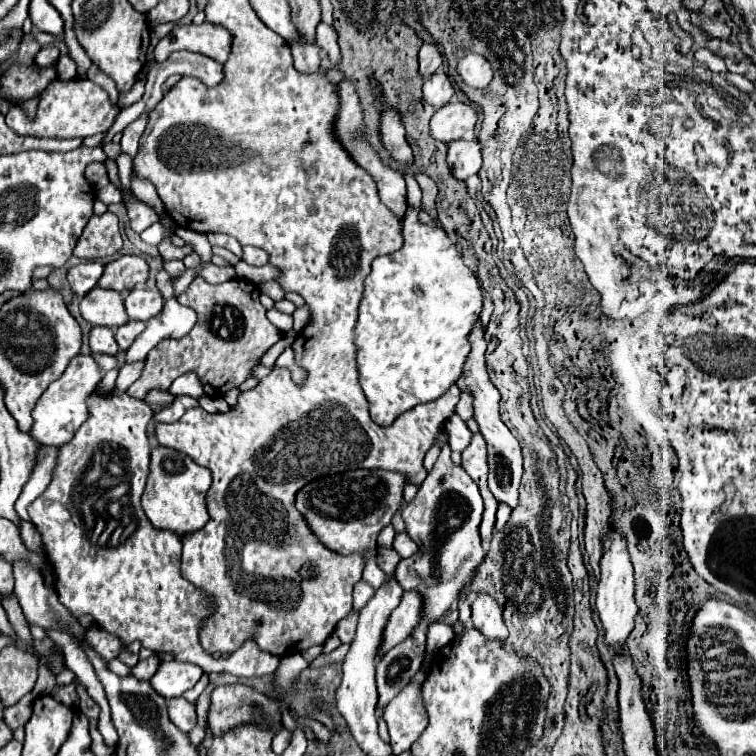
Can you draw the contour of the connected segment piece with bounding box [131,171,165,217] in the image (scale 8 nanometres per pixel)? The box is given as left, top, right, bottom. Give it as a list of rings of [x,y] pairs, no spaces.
[[[135,171],[131,173],[131,191],[135,193],[135,197],[137,197],[139,201],[143,201],[145,205],[153,207],[159,217],[165,217],[165,207],[163,207],[161,199],[157,197],[155,187],[153,187],[147,179],[141,179]]]

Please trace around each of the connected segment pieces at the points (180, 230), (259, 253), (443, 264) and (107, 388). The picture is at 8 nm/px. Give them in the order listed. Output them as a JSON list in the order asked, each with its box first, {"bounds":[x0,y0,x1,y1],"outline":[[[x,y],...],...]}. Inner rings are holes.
[{"bounds":[175,227,212,264],"outline":[[[178,227],[175,234],[185,240],[185,242],[192,244],[194,251],[201,257],[204,264],[211,262],[212,246],[206,234],[198,233],[183,227]]]},{"bounds":[243,247,267,267],"outline":[[[243,247],[243,261],[255,267],[261,267],[267,263],[267,253],[259,247]]]},{"bounds":[355,175,481,425],"outline":[[[407,175],[407,215],[403,219],[403,247],[391,255],[377,257],[371,273],[365,279],[365,291],[357,311],[355,323],[355,361],[361,389],[369,401],[369,415],[379,425],[391,425],[397,415],[407,409],[429,403],[445,395],[459,379],[463,363],[469,353],[467,335],[481,311],[481,289],[447,233],[433,223],[421,225],[417,213],[421,211],[421,189],[417,181]]]},{"bounds":[99,369,117,393],"outline":[[[113,369],[105,373],[105,377],[102,378],[101,385],[99,385],[101,393],[111,393],[111,391],[115,389],[115,377],[117,377],[117,375],[117,369]]]}]

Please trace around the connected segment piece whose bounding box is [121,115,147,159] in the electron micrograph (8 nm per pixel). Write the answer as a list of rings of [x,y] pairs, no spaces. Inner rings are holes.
[[[141,115],[137,121],[133,121],[125,131],[123,131],[123,139],[121,139],[121,149],[123,153],[127,153],[131,159],[135,159],[137,155],[137,145],[139,145],[139,137],[145,129],[147,123],[147,115]]]

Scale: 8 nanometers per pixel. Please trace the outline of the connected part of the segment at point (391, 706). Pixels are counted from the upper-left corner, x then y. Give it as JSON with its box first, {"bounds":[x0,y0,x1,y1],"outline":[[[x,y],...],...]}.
{"bounds":[383,685,427,755],"outline":[[[419,685],[405,687],[385,707],[383,719],[389,725],[393,755],[409,751],[409,747],[427,727],[427,713],[421,705]]]}

